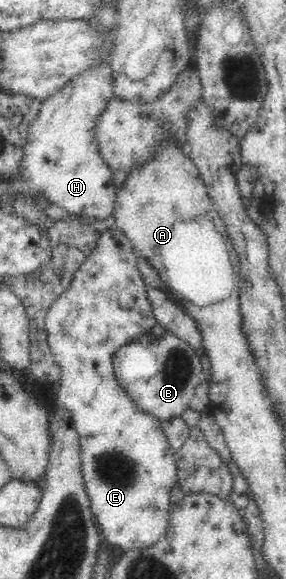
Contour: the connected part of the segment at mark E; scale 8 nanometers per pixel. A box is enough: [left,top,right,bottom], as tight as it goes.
[45,222,178,551]

